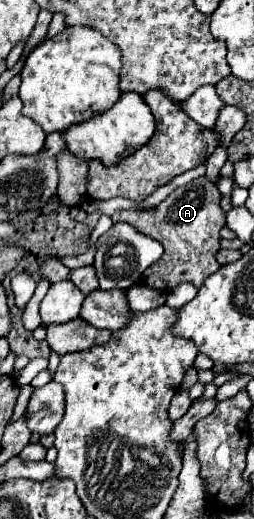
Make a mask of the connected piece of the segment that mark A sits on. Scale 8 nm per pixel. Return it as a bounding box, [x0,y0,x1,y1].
[112,177,226,291]

